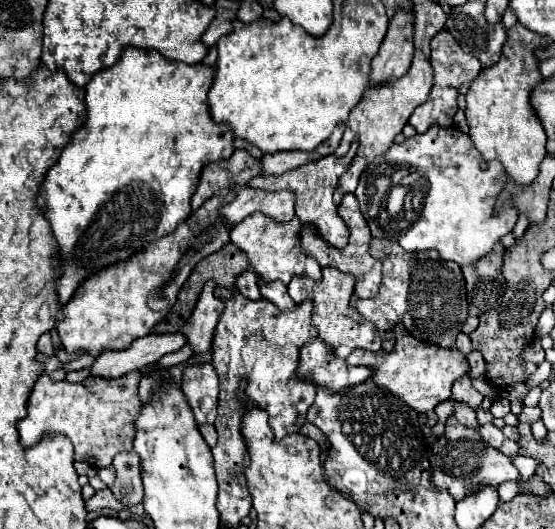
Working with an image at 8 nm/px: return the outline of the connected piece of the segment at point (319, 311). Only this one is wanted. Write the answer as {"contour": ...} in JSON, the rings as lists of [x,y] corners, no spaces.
{"contour":[[[334,267],[322,269],[322,279],[314,283],[308,277],[293,277],[288,284],[288,294],[295,303],[304,303],[306,299],[312,301],[312,325],[318,329],[318,337],[332,349],[332,353],[338,359],[346,359],[354,349],[366,349],[366,351],[380,351],[380,337],[374,331],[370,323],[366,323],[354,309],[350,309],[348,301],[352,297],[354,277],[348,273],[342,273]]]}

